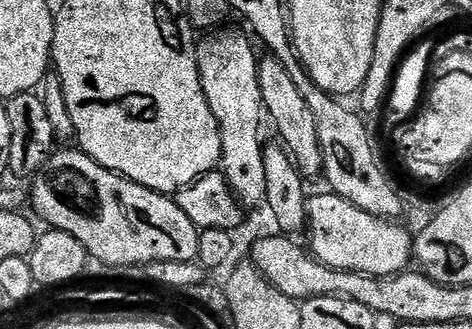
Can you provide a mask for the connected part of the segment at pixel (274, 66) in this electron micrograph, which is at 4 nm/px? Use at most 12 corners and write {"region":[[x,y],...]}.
{"region":[[259,59],[263,113],[305,179],[324,174],[317,121],[289,73]]}

